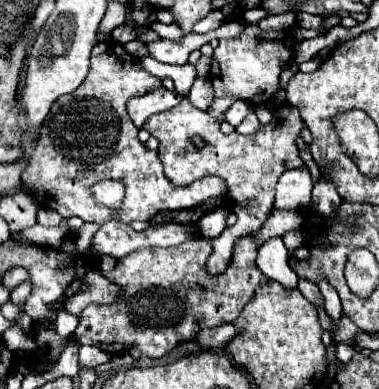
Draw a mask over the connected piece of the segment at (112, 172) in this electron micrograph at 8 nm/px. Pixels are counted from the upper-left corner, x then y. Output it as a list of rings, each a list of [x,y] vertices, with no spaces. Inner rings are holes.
[[[99,42],[95,44],[91,52],[91,68],[85,78],[85,82],[71,94],[65,94],[63,98],[55,100],[43,126],[39,132],[39,146],[35,146],[35,158],[31,158],[31,166],[23,172],[23,182],[31,184],[31,194],[43,208],[53,208],[61,216],[79,216],[83,222],[95,222],[103,224],[107,218],[111,218],[111,210],[105,206],[99,206],[93,196],[91,196],[91,186],[99,180],[105,178],[123,178],[125,182],[125,200],[119,210],[119,218],[123,222],[133,222],[133,220],[149,220],[159,212],[165,210],[191,210],[201,204],[205,204],[209,198],[219,198],[227,192],[227,186],[223,178],[201,178],[199,182],[193,182],[191,186],[185,188],[175,188],[171,182],[167,182],[163,172],[161,160],[157,150],[147,148],[139,138],[137,138],[137,128],[131,122],[125,104],[131,98],[145,96],[157,88],[163,86],[163,80],[157,76],[147,74],[145,70],[137,68],[137,60],[127,54],[117,42]]]

